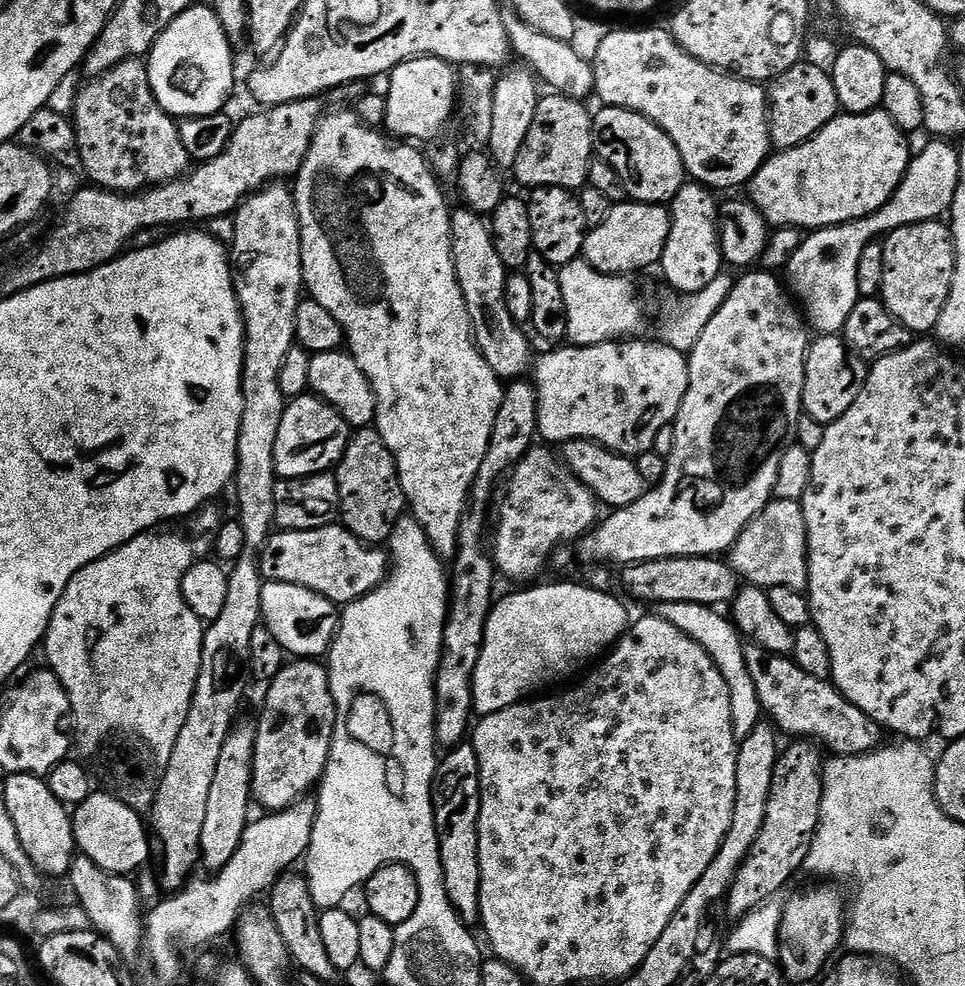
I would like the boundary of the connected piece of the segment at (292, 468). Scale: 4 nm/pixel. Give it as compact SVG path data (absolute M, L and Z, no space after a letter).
M315 394L289 399L284 405L282 426L274 442L274 466L281 481L301 480L319 472L335 469L343 458L350 435L350 426L334 409Z

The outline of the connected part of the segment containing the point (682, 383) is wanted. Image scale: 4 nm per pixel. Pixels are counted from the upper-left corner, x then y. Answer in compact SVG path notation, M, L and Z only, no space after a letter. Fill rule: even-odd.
M625 338L589 348L560 346L555 349L557 352L538 357L534 383L538 398L536 430L539 439L552 446L563 445L569 440L592 440L617 456L633 458L649 451L654 438L658 438L658 430L669 427L682 406L682 398L688 389L688 357L668 344L644 339Z

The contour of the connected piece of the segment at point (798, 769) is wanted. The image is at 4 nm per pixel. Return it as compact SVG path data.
M792 742L779 753L776 769L773 771L772 789L766 806L765 822L758 834L753 848L749 851L741 867L737 870L735 883L732 884L726 904L736 904L736 912L759 907L769 898L775 897L783 880L788 880L792 872L800 872L804 867L804 859L810 854L812 843L816 837L816 827L820 824L820 807L824 793L822 775L821 749L812 742Z

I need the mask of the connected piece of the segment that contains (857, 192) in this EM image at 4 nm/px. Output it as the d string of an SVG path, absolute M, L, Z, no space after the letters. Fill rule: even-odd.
M882 110L863 112L857 116L851 114L835 116L817 136L811 136L809 140L802 142L797 148L785 148L777 151L775 154L769 155L768 159L765 160L764 164L758 170L758 174L754 174L754 178L747 183L747 199L752 201L752 205L762 213L769 225L775 226L777 229L797 228L799 230L815 230L817 228L833 228L839 224L848 224L852 220L861 220L870 214L874 214L882 206L886 206L886 202L891 200L892 195L898 190L898 186L908 169L908 163L912 161L914 155L913 149L908 149L908 140L909 137L901 132L900 127Z

